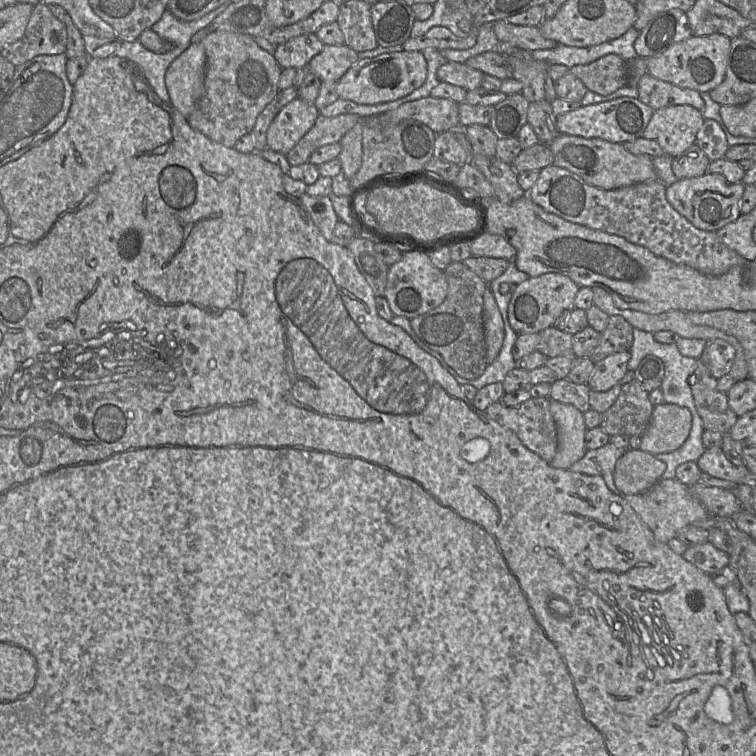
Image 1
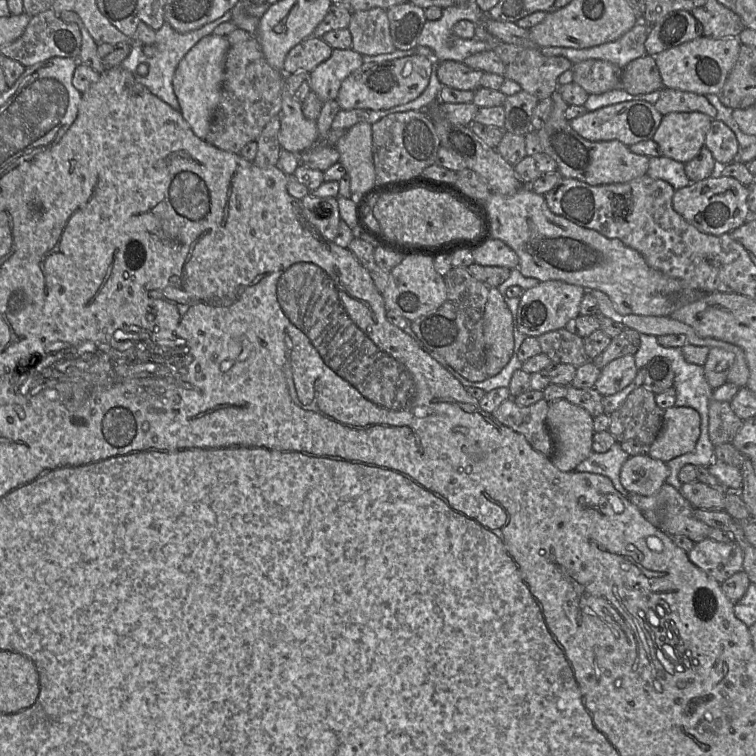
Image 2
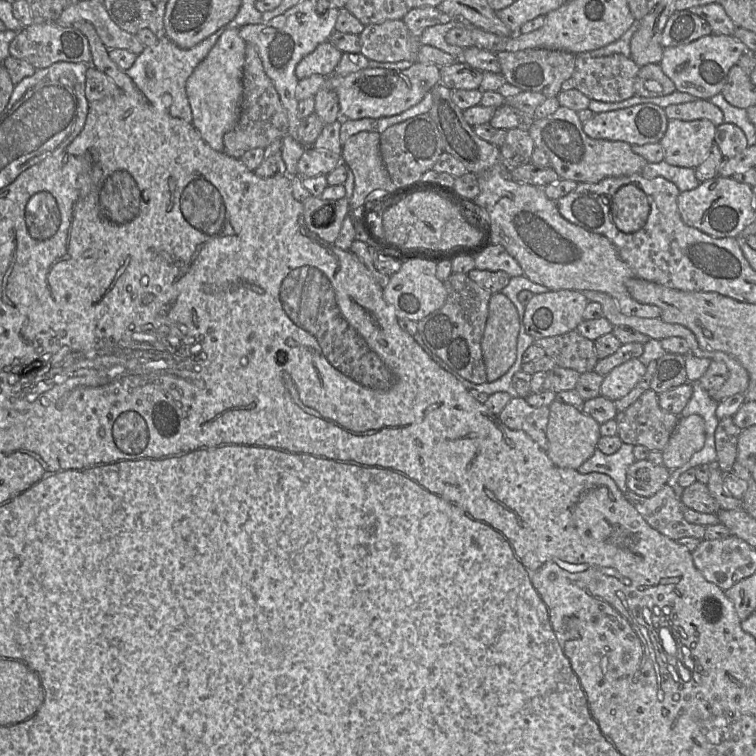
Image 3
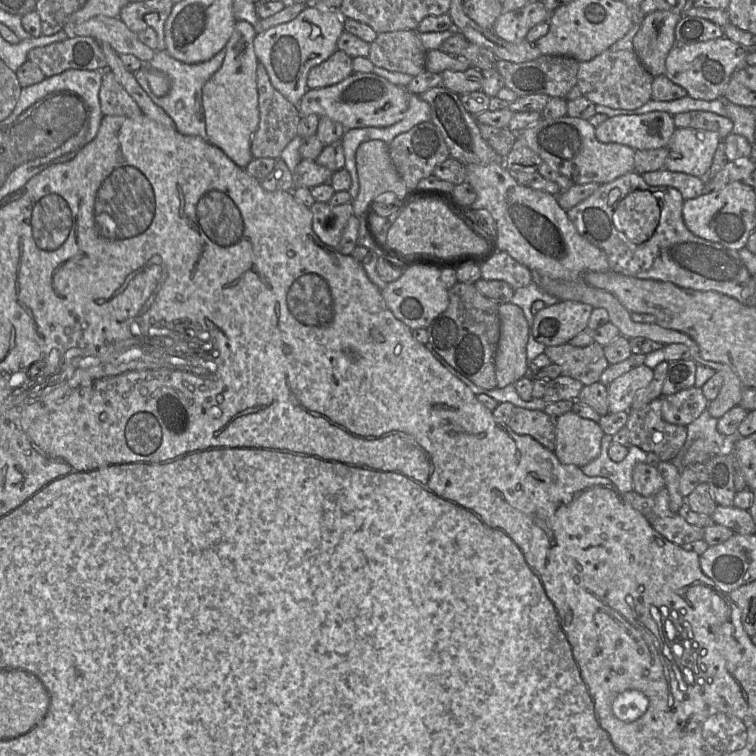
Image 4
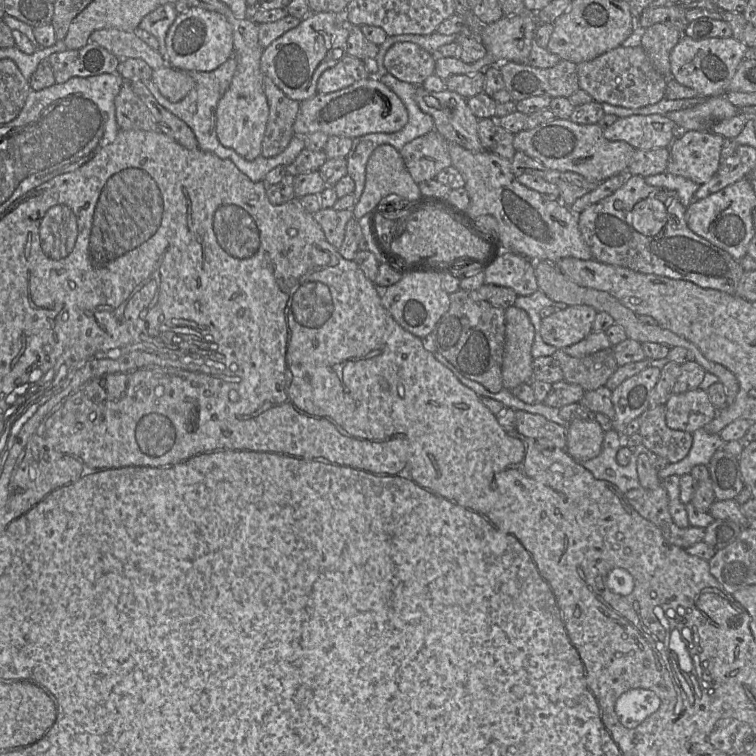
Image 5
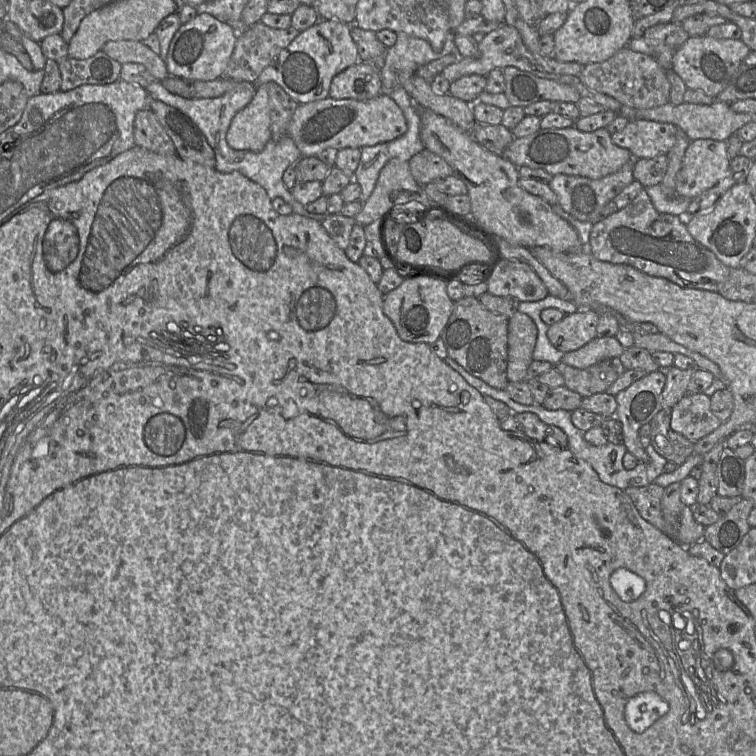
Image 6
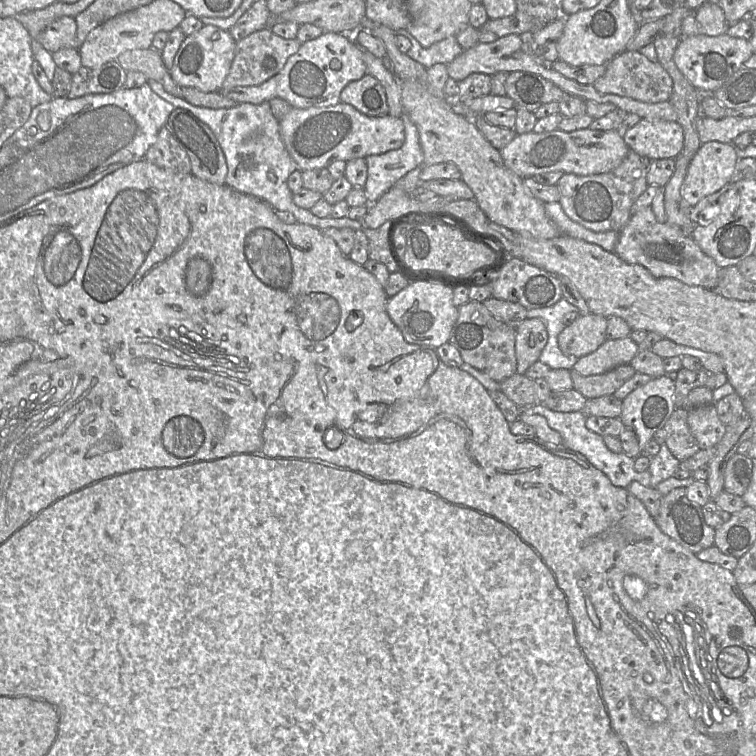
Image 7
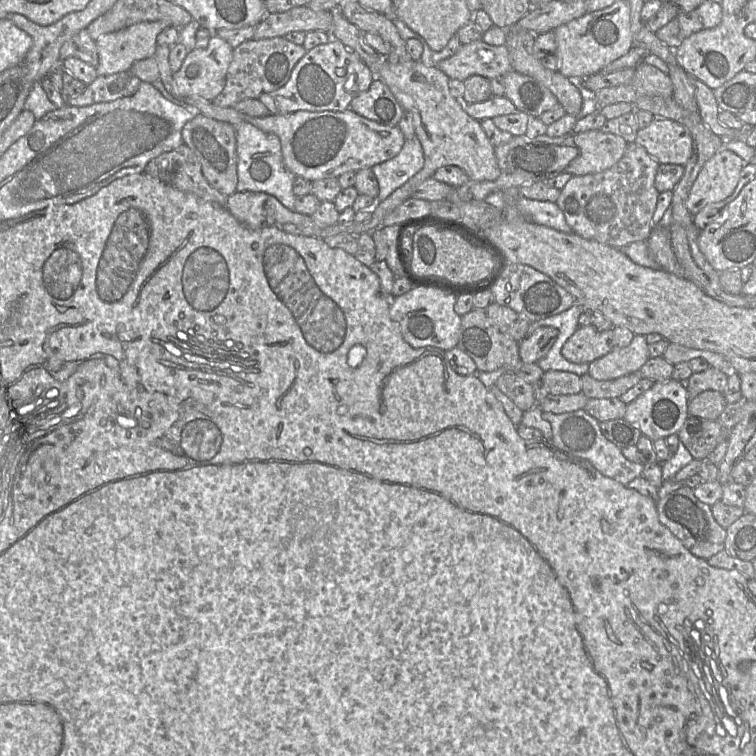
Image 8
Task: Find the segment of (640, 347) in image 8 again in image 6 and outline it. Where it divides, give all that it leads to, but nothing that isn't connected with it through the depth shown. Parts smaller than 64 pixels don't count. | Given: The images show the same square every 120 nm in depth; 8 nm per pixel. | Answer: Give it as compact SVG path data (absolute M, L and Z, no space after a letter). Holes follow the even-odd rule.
M597 336L583 347L564 353L562 361L569 366L585 369L605 359L620 358L624 350L615 336Z

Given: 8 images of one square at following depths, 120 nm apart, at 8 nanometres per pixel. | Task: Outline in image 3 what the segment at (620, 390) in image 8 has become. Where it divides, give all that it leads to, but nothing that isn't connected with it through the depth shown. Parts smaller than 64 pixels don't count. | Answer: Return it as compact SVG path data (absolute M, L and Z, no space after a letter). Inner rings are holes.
M576 330L565 334L535 339L537 346L544 349L546 356L562 368L576 370L579 374L594 371L598 362L594 341Z

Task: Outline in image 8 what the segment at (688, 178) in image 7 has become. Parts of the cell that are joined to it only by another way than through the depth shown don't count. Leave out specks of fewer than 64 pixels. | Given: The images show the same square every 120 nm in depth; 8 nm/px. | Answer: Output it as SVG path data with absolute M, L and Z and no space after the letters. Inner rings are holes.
M722 146L701 168L694 181L686 206L694 216L706 205L730 196L740 179L746 164L735 152Z

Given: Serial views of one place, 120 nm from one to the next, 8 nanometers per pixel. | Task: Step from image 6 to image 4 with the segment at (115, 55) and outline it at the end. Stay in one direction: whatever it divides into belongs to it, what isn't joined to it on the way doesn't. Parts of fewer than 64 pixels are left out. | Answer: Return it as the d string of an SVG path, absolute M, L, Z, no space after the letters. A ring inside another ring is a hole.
M96 16L80 24L67 21L63 29L69 37L90 36L97 42L107 42L119 55L135 55L144 64L156 51L142 43L119 17Z

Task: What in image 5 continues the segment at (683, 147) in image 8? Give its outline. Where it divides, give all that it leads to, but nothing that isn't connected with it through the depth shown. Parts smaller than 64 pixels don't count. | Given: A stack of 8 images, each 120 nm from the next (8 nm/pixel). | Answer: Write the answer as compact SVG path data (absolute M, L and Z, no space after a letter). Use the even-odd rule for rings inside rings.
M661 114L631 115L618 118L603 130L610 141L625 141L635 150L668 148L680 131Z

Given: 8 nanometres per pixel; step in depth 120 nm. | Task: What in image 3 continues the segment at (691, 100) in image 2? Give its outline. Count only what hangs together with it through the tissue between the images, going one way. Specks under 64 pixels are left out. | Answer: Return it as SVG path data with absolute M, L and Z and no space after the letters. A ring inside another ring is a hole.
M696 99L682 104L673 104L664 108L668 119L694 121L706 119L716 127L724 123L723 112L709 100Z

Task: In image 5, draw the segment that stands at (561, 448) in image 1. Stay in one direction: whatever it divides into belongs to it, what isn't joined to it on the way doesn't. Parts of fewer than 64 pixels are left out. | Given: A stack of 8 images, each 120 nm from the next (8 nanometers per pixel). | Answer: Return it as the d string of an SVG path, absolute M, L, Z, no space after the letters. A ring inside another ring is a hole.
M573 420L566 426L566 452L577 462L590 460L600 454L604 434L597 422Z

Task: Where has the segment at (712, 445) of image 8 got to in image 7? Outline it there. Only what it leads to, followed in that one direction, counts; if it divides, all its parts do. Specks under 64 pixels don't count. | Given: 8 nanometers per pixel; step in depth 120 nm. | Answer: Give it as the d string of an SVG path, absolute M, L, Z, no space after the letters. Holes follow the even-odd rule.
M676 408L663 428L666 432L665 445L680 462L687 460L700 449L688 427L687 413L687 409Z

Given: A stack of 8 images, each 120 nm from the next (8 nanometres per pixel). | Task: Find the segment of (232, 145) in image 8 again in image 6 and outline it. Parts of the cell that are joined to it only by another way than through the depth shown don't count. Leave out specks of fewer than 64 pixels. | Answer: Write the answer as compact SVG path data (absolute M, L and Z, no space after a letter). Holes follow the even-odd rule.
M151 99L149 109L173 141L179 157L215 168L214 150L204 133L188 115L154 99Z

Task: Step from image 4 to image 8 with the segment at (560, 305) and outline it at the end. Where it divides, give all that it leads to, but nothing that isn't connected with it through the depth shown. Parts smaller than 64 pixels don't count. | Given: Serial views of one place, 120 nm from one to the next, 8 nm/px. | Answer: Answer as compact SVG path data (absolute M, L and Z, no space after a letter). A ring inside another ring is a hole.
M593 325L580 326L562 347L562 355L570 362L589 364L615 347L613 330L599 331Z

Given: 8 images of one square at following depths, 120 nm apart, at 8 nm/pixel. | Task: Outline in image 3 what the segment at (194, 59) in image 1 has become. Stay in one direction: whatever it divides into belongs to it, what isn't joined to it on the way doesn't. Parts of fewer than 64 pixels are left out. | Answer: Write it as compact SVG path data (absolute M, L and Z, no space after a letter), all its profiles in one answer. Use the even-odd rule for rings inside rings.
M228 25L186 83L186 93L193 114L192 125L216 151L224 151L223 137L235 127L240 116L245 50L246 42L239 35L239 27Z

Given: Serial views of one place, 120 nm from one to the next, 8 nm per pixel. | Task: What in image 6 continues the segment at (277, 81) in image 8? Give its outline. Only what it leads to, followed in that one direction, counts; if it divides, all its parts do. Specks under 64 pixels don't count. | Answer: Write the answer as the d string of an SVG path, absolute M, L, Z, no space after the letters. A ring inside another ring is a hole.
M259 22L237 35L225 76L234 82L255 83L262 71L272 64L300 32L290 26L275 29Z

